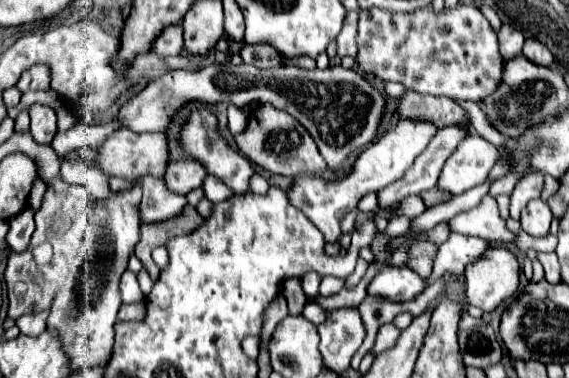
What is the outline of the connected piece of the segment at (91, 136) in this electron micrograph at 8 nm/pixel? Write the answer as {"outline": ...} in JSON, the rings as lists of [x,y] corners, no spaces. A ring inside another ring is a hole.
{"outline":[[[118,120],[107,123],[107,125],[97,126],[75,123],[69,131],[57,133],[55,139],[51,141],[51,147],[57,151],[57,155],[65,155],[67,151],[79,149],[79,147],[93,147],[97,143],[103,143],[113,131],[123,129],[121,126]]]}

